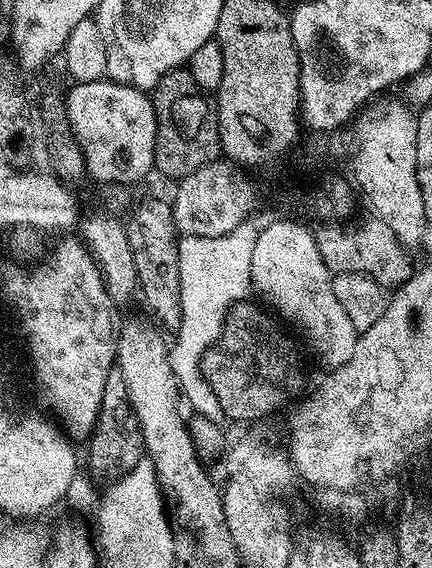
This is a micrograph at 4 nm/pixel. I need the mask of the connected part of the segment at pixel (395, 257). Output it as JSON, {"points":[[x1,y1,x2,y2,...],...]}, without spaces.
{"points":[[369,218,363,224,346,224,350,222,330,222,323,228,316,228,314,237,316,246,333,275,340,273,364,273,387,290,393,290,412,275,410,260,406,257,407,249,377,218]]}

